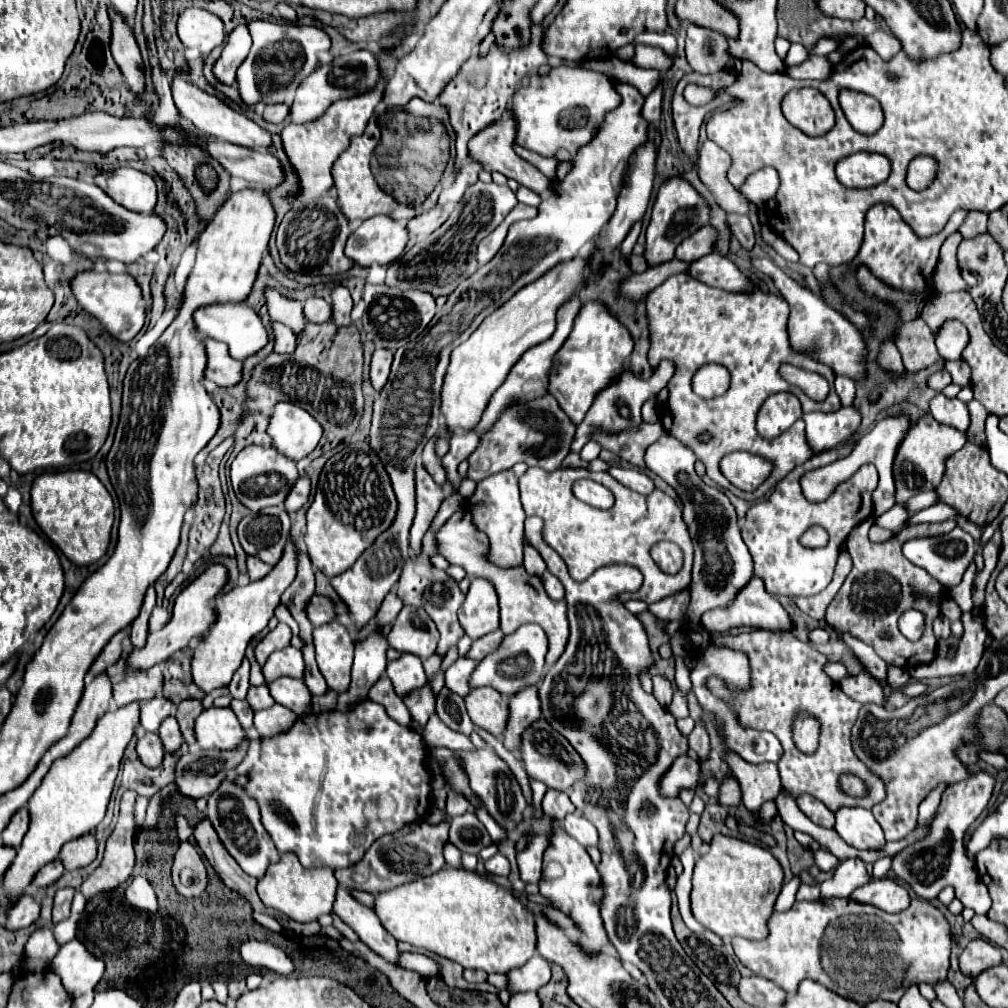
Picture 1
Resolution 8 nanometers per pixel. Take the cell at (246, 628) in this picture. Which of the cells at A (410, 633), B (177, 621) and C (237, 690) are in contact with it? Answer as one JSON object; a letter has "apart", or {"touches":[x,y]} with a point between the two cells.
{"A":"apart","B":{"touches":[215,616]},"C":{"touches":[235,671]}}

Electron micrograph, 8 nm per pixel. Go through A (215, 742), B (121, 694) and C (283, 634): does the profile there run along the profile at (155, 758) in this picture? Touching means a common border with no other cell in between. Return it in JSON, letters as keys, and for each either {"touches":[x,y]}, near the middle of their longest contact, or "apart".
{"A":"apart","B":"apart","C":"apart"}

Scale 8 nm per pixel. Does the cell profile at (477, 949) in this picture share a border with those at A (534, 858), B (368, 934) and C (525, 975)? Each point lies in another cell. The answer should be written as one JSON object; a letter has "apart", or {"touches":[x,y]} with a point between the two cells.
{"A":"apart","B":{"touches":[383,925]},"C":{"touches":[521,965]}}

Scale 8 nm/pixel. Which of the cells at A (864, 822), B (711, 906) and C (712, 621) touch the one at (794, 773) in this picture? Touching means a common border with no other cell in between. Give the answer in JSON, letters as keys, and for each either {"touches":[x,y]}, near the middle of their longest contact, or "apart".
{"A":{"touches":[852,806]},"B":"apart","C":{"touches":[772,630]}}

